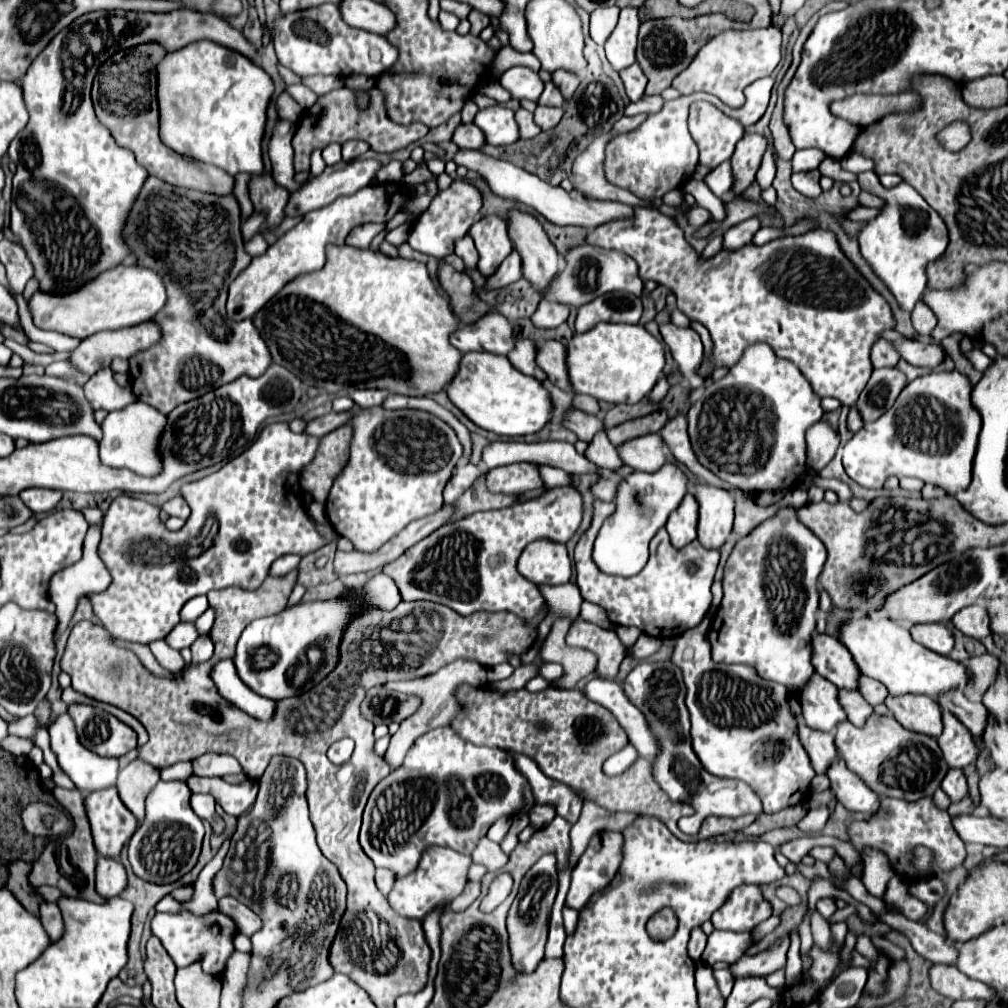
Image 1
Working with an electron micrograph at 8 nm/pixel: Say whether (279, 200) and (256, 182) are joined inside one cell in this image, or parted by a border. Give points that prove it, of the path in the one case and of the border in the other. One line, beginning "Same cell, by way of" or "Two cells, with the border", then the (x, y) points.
Same cell, by way of (269, 187)

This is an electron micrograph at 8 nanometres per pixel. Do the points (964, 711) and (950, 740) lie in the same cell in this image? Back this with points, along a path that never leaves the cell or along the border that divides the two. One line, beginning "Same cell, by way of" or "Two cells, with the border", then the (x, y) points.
Two cells, with the border (943, 709), (953, 713), (971, 731), (975, 738), (976, 746), (979, 746), (980, 753), (978, 758)

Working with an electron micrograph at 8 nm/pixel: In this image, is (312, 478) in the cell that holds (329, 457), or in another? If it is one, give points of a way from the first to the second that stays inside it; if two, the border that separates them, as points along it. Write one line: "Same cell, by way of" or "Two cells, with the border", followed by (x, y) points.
Same cell, by way of (326, 471)

